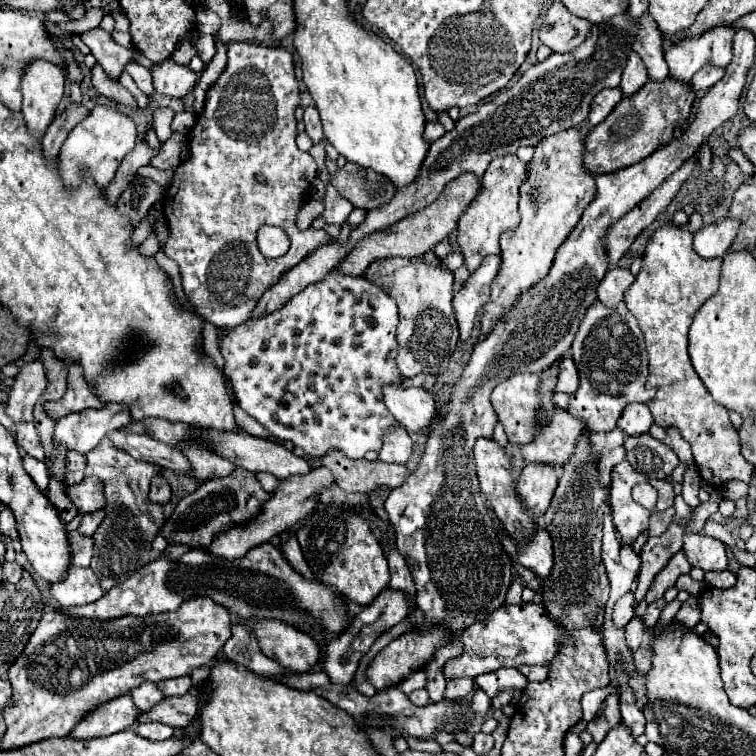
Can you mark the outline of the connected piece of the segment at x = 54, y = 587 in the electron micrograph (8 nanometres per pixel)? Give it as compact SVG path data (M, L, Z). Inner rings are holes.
M74 568L66 570L66 576L48 586L52 598L60 604L60 608L68 610L72 606L90 604L102 598L102 588L98 584L96 574L90 568Z

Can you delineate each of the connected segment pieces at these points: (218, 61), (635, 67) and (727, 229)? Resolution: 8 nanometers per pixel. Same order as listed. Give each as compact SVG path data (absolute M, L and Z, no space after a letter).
M214 32L214 42L216 42L216 54L214 54L212 62L208 64L202 80L200 80L198 86L196 86L196 114L202 112L204 98L206 98L206 90L218 80L220 72L222 72L224 66L226 66L226 46L218 40L218 32Z
M636 52L630 54L628 58L628 64L622 72L622 82L620 82L620 90L624 92L624 96L630 96L634 92L638 92L644 84L648 82L648 72L646 72L646 66L642 64L640 56Z
M722 218L720 222L714 222L710 226L704 226L700 232L694 234L694 250L702 256L702 258L722 258L736 234L738 234L738 220L734 218Z

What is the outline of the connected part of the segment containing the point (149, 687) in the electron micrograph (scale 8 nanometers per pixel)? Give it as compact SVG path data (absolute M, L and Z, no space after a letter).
M152 682L134 688L134 690L130 692L130 696L132 696L132 700L134 700L134 704L136 704L136 708L138 708L140 712L150 710L154 704L158 704L158 702L164 698L162 692L158 692L156 684L152 684Z

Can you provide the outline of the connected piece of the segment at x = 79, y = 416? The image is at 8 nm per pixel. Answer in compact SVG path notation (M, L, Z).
M106 404L102 408L88 408L72 412L56 422L54 440L64 444L68 450L80 454L90 452L108 432L126 428L130 424L130 412L122 404Z

